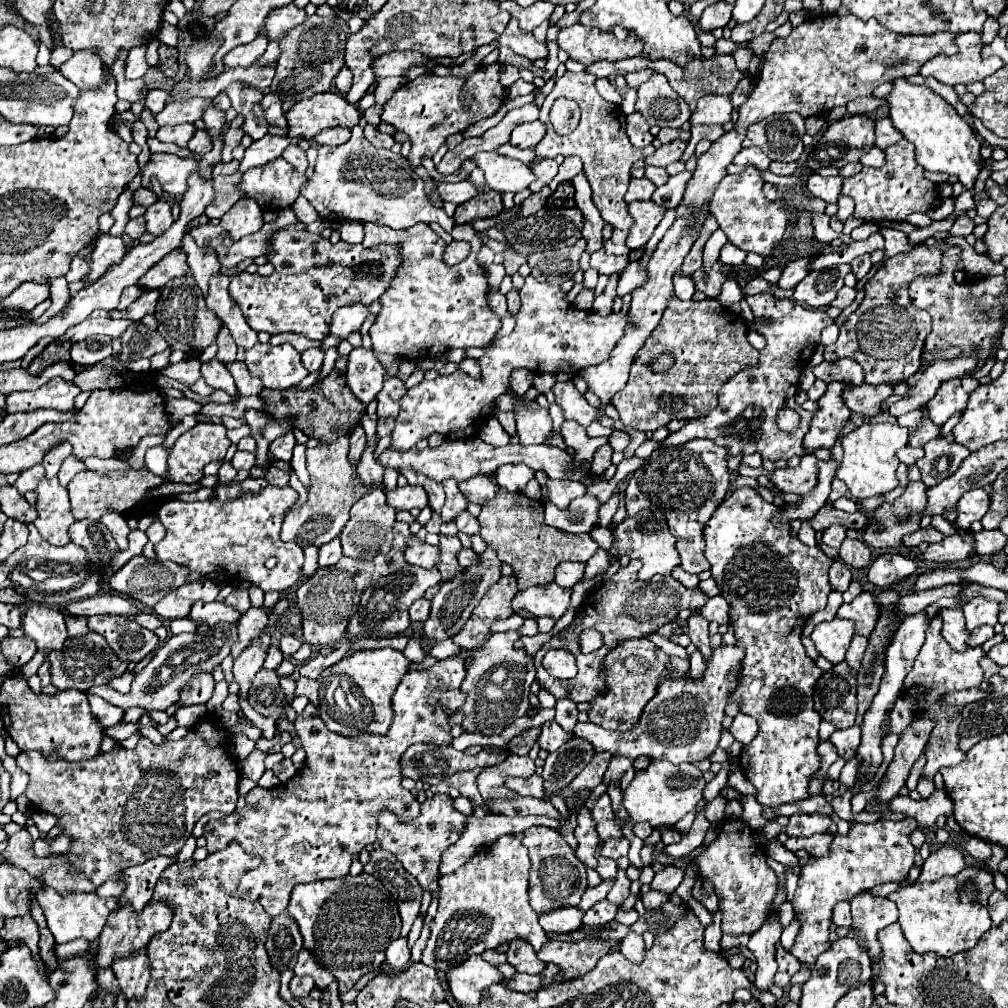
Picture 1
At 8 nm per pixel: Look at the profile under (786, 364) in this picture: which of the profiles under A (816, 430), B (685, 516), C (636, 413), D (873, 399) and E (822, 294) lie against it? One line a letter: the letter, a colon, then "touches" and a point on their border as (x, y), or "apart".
A: touches (805, 434)
B: touches (696, 439)
C: touches (721, 387)
D: apart
E: touches (804, 304)

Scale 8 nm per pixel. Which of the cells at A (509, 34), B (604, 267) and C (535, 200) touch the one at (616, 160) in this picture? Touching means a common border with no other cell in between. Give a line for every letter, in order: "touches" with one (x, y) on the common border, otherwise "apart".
A: apart
B: touches (614, 253)
C: apart

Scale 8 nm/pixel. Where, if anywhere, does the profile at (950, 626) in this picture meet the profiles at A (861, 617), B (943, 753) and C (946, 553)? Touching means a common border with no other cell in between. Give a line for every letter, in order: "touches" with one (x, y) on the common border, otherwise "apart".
A: apart
B: touches (945, 639)
C: apart

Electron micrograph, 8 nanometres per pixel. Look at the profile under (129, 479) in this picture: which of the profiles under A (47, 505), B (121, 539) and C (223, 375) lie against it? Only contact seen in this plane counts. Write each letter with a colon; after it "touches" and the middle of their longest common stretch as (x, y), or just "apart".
A: touches (70, 504)
B: touches (111, 511)
C: apart

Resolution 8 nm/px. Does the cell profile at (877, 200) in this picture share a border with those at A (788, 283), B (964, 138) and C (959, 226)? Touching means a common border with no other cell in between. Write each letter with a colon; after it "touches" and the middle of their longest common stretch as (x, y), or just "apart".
A: apart
B: touches (915, 153)
C: apart

